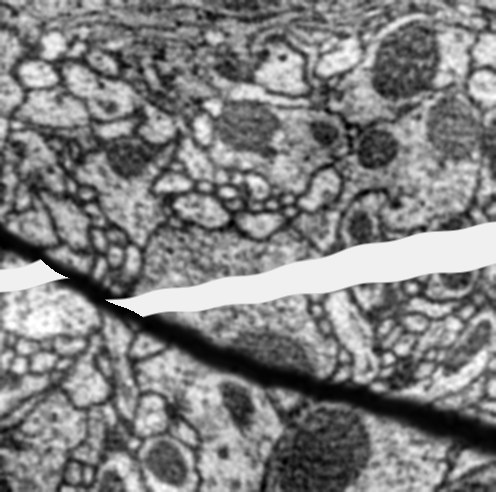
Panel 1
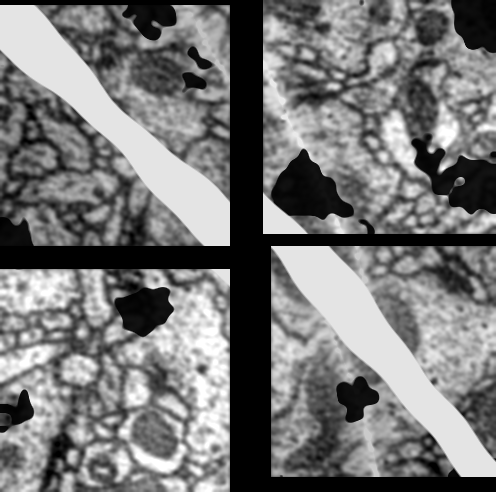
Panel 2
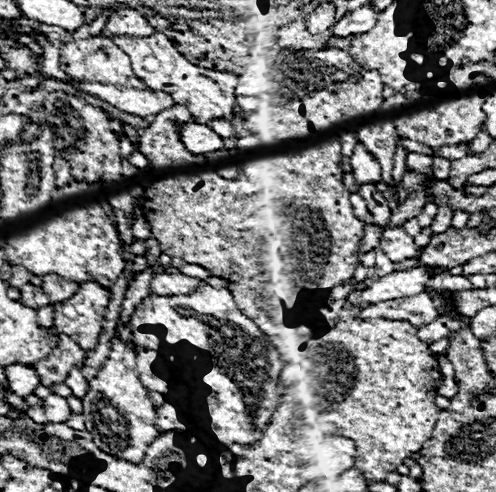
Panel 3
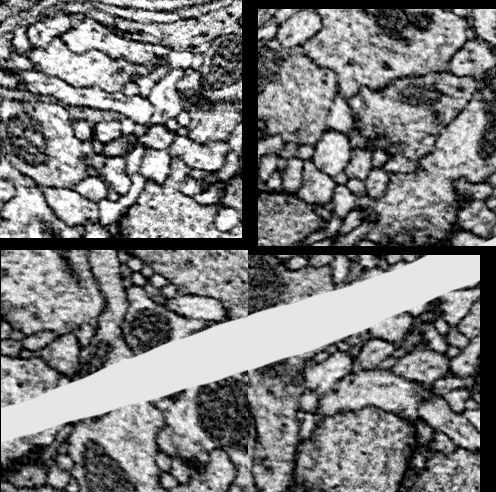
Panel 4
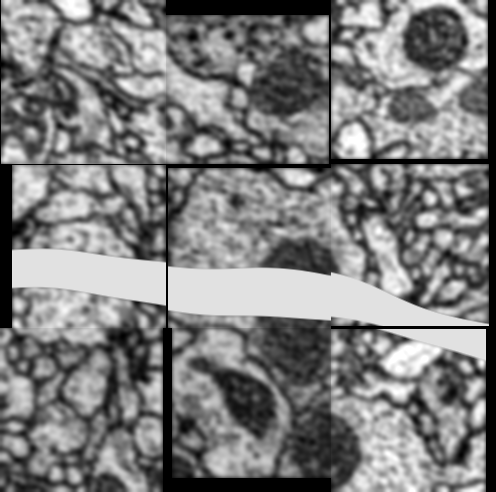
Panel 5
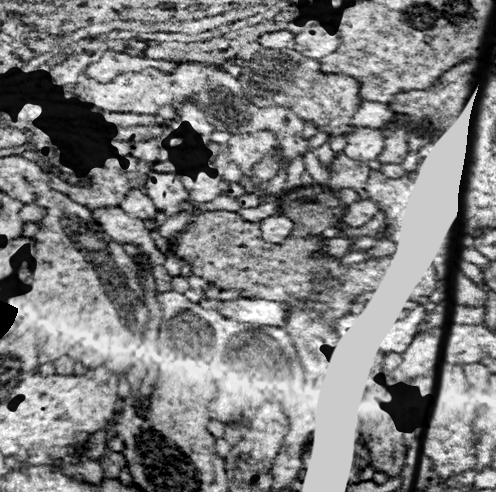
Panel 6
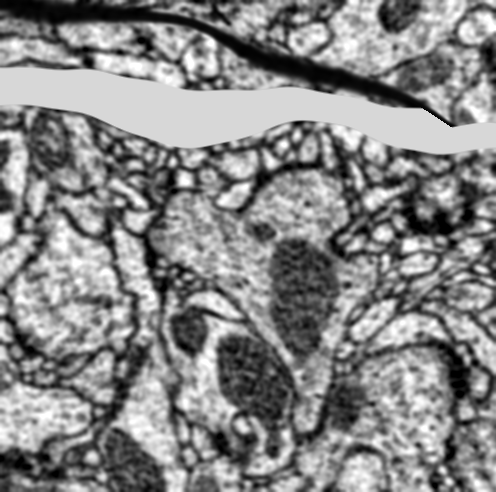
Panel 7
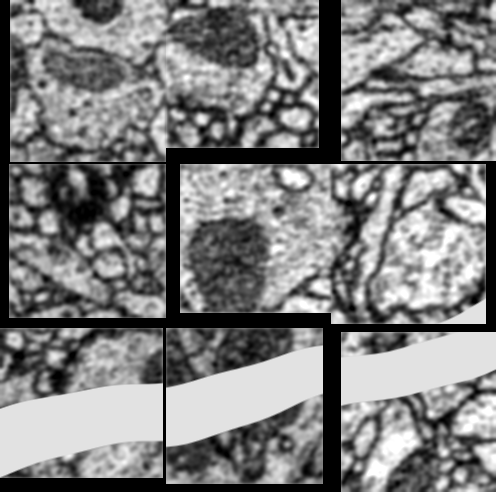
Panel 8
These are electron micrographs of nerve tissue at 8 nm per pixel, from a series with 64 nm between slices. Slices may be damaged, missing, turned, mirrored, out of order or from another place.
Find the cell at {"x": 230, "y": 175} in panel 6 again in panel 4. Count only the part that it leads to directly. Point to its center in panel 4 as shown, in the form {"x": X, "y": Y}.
{"x": 206, "y": 157}

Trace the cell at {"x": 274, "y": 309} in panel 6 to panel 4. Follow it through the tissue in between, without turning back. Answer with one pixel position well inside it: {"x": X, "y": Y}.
{"x": 192, "y": 307}

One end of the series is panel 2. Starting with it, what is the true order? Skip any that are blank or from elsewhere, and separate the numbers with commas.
2, 1, 5, 3, 8, 7, 4, 6

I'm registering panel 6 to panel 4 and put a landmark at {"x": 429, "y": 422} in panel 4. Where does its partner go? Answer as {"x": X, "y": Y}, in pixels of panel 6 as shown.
{"x": 486, "y": 370}

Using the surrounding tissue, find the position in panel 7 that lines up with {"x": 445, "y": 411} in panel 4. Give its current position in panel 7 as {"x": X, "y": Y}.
{"x": 486, "y": 343}

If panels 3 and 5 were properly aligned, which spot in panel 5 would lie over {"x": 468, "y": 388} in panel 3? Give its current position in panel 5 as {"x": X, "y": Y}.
{"x": 462, "y": 487}

